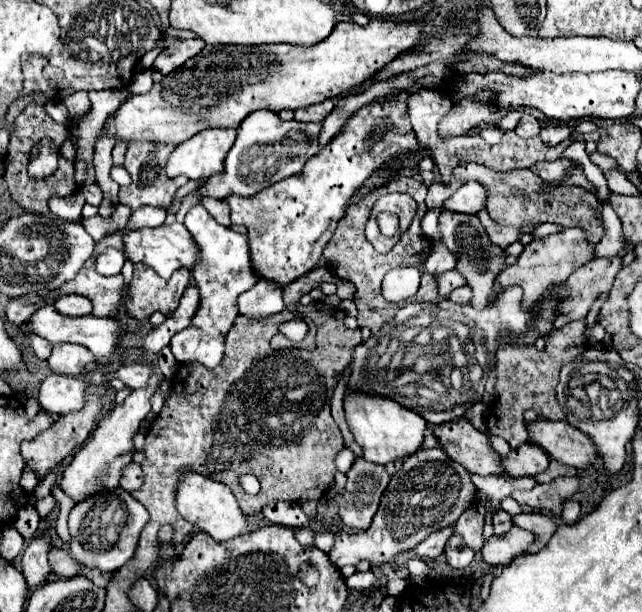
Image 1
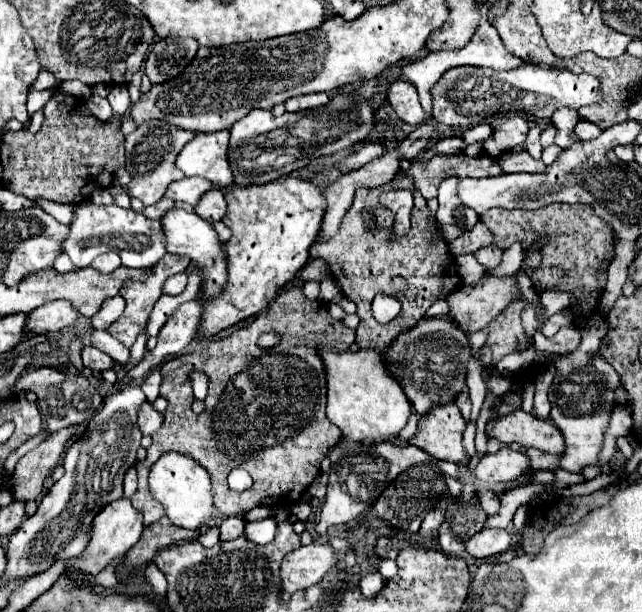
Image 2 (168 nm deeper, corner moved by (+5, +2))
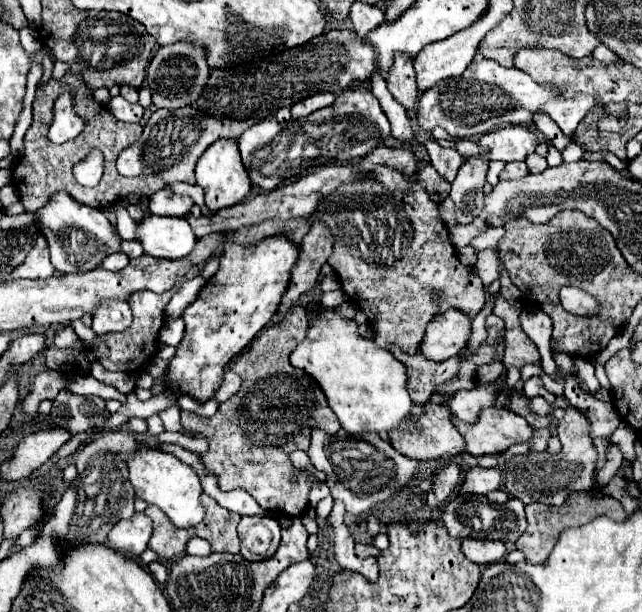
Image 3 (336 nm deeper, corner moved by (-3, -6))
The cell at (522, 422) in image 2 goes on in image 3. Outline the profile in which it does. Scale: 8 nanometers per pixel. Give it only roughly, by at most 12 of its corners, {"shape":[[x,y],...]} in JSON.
{"shape":[[496,406],[476,422],[452,422],[472,456],[500,454],[534,432],[522,416]]}

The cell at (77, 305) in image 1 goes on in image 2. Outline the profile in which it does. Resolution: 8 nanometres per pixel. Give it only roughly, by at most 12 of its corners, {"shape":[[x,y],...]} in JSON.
{"shape":[[48,302],[28,314],[42,334],[72,326],[82,314],[70,302]]}

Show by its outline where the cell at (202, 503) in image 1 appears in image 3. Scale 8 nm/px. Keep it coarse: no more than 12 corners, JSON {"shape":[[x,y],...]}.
{"shape":[[148,444],[128,462],[136,496],[178,528],[204,518],[198,474]]}

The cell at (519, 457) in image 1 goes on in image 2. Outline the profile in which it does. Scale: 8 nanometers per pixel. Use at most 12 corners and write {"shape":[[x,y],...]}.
{"shape":[[504,446],[484,454],[474,476],[518,480],[530,468],[524,452]]}

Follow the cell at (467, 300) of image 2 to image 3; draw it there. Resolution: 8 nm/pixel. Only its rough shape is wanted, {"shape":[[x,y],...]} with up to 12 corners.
{"shape":[[460,310],[438,314],[420,352],[434,362],[460,354],[470,318]]}

